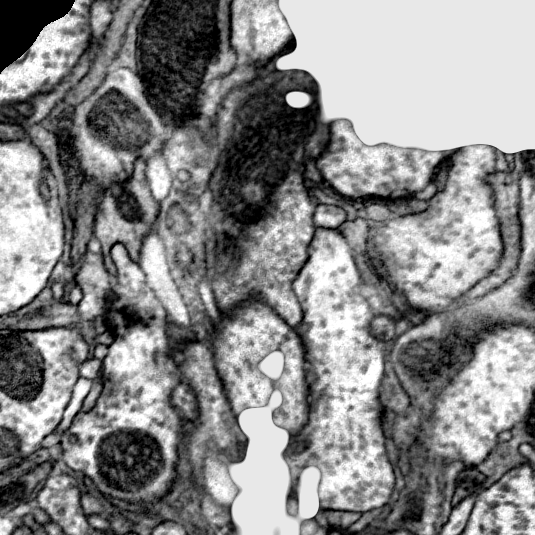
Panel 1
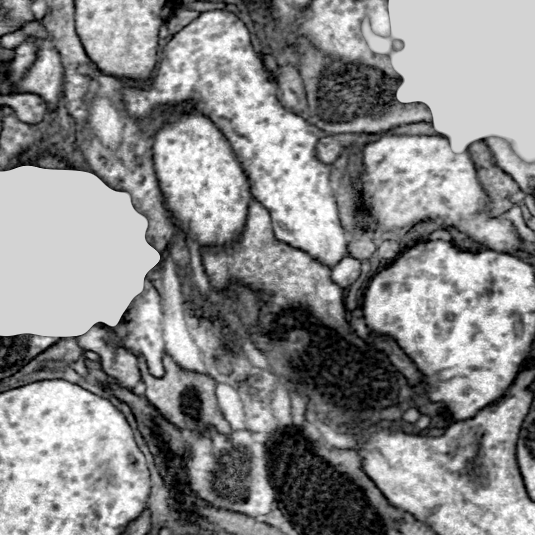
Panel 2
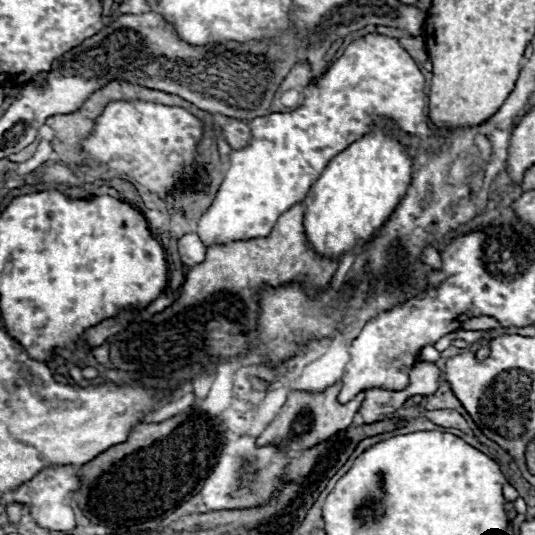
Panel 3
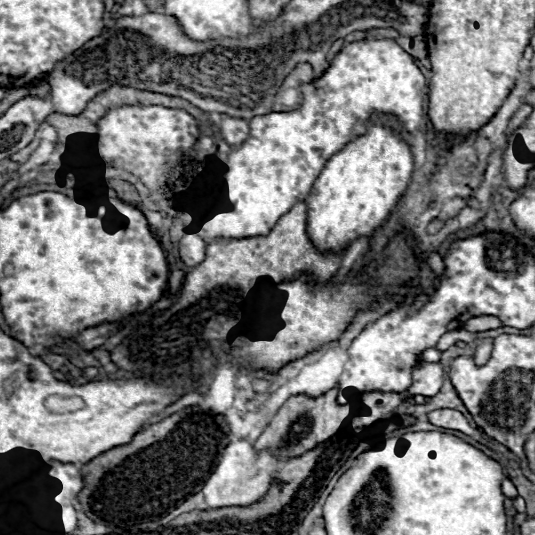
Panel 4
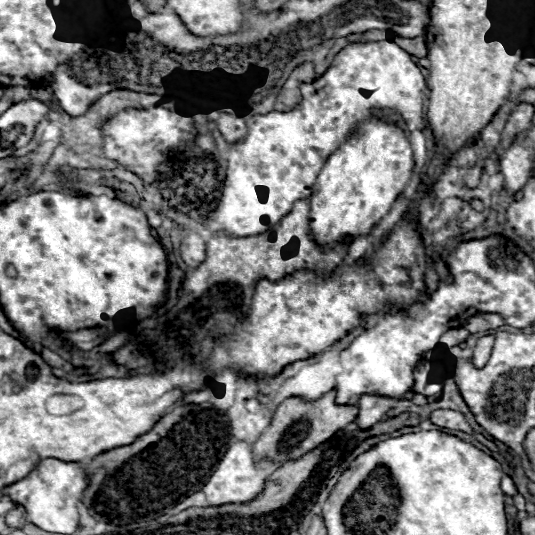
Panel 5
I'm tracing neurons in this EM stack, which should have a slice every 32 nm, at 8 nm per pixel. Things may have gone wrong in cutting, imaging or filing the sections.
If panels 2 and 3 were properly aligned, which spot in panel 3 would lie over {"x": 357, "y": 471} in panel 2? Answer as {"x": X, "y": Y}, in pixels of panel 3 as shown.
{"x": 126, "y": 440}

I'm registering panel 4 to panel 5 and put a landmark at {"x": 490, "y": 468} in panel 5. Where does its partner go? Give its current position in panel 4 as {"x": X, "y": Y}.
{"x": 490, "y": 468}

